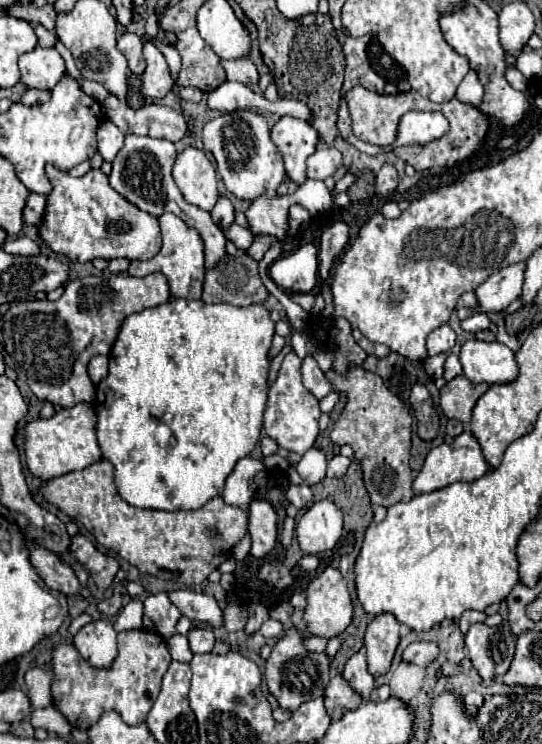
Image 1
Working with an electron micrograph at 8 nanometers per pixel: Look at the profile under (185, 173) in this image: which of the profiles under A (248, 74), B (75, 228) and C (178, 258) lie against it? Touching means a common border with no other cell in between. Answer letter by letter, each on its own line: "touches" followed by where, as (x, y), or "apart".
A: apart
B: apart
C: apart

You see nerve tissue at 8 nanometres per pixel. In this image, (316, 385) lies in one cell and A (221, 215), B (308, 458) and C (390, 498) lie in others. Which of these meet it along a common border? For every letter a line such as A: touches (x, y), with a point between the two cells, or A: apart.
A: apart
B: apart
C: touches (330, 382)

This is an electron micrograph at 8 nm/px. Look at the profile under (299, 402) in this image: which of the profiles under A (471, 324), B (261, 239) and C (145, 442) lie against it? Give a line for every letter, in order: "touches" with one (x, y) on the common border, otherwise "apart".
A: apart
B: apart
C: touches (266, 406)

